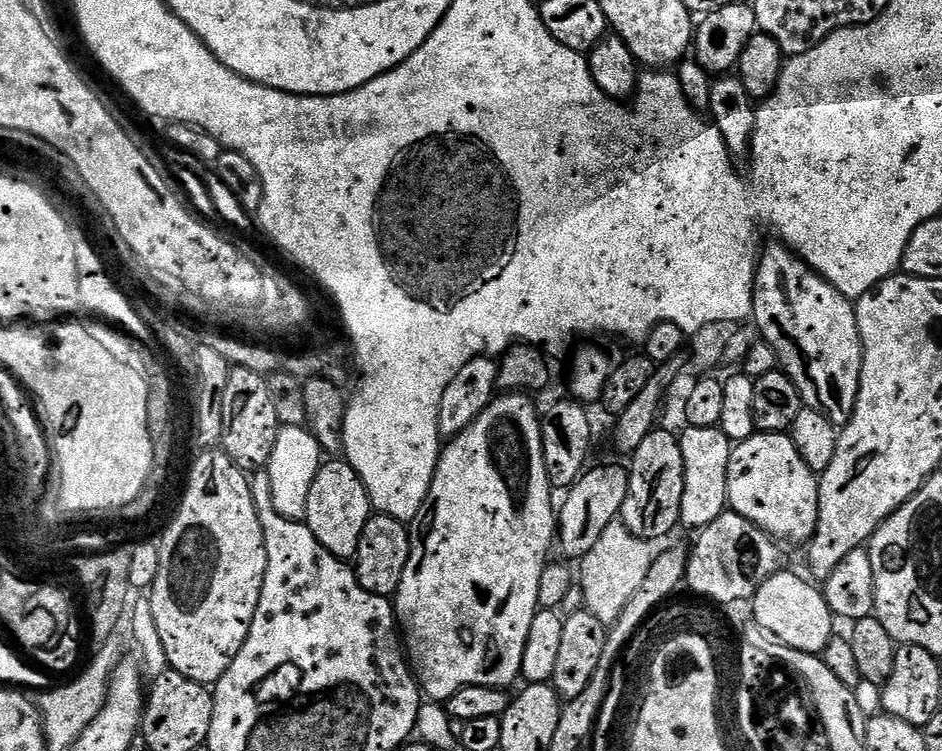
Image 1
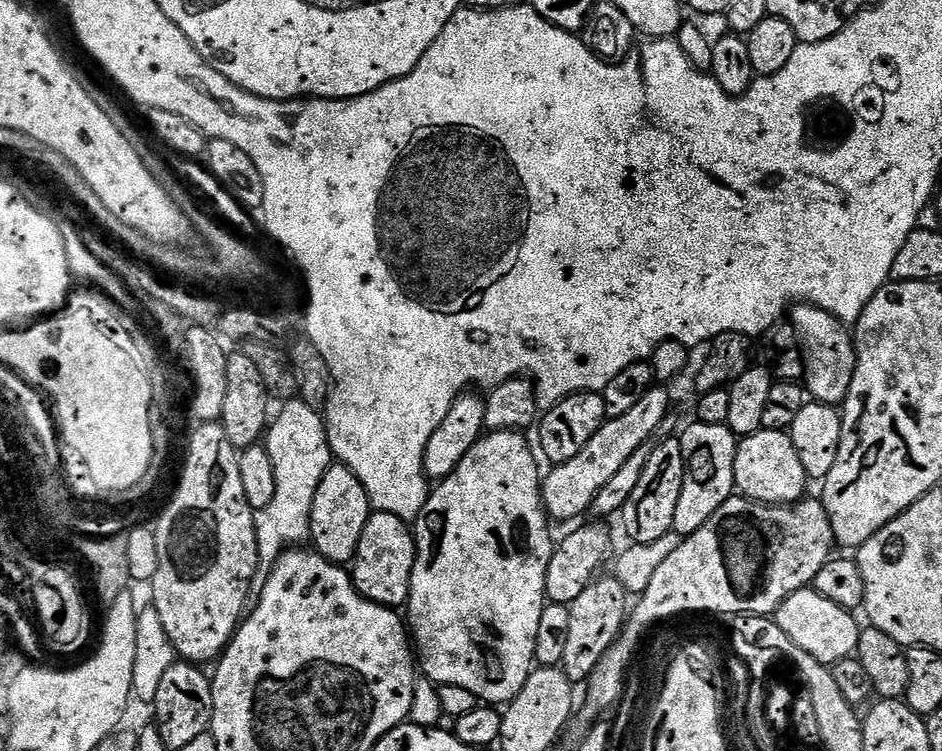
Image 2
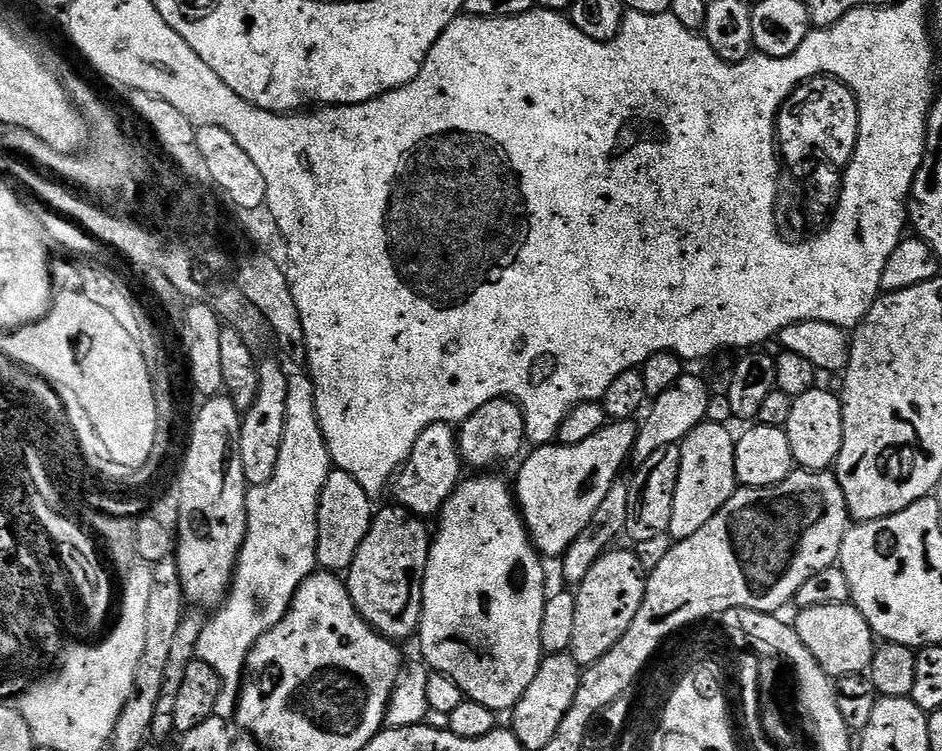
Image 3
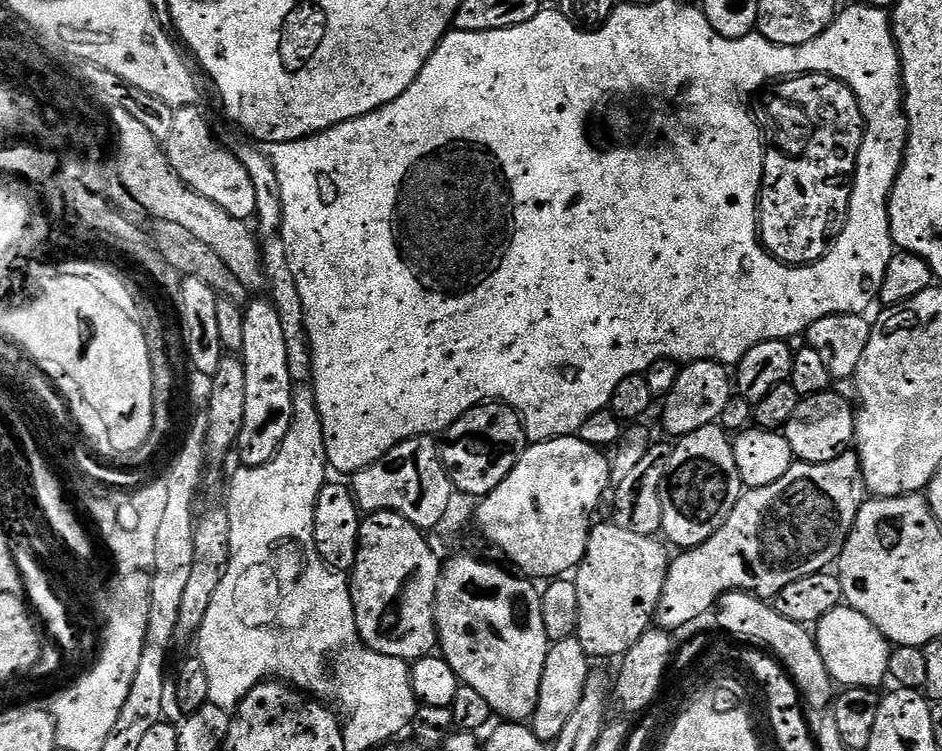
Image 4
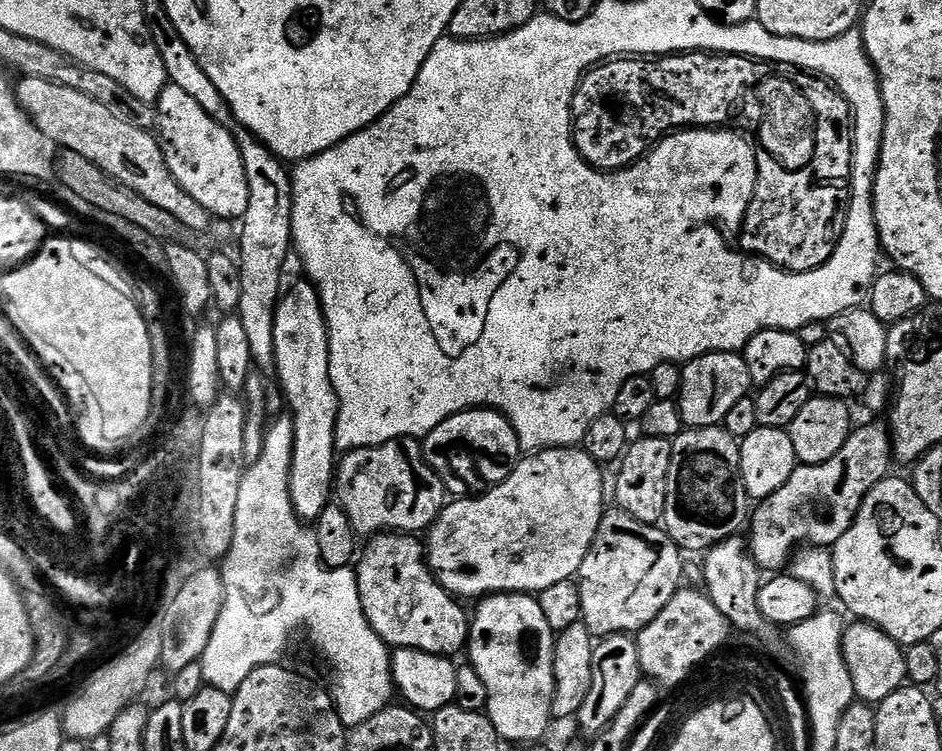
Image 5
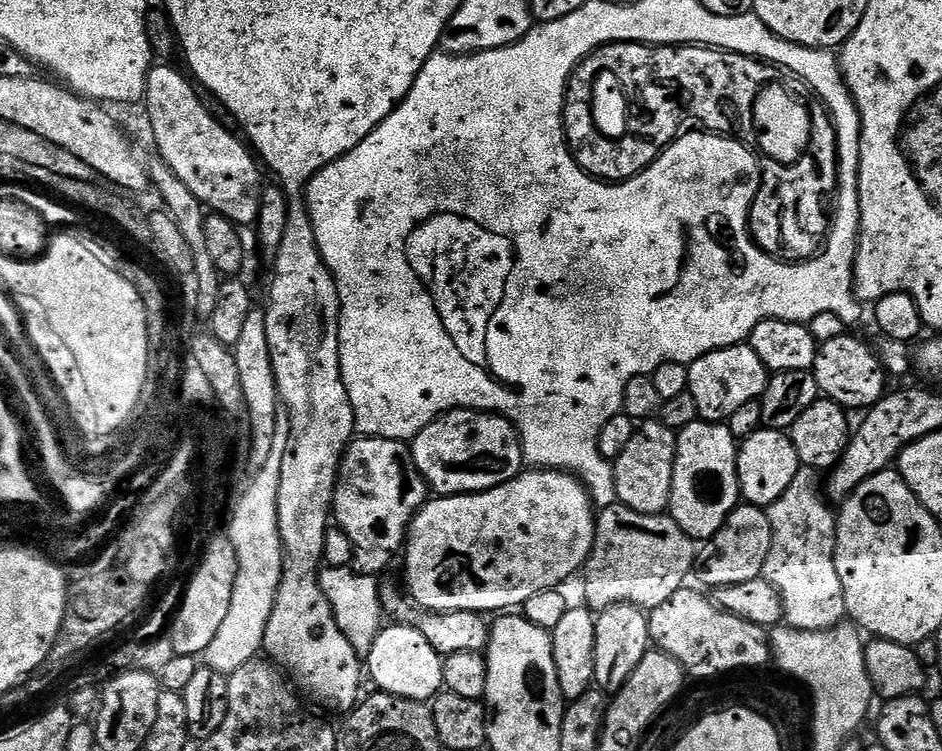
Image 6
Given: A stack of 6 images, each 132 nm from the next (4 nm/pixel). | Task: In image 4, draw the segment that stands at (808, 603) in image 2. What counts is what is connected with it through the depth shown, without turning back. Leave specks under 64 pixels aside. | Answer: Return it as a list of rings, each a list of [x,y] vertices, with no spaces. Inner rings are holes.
[[[847,606],[830,610],[826,618],[814,625],[814,635],[822,662],[826,662],[826,670],[837,685],[844,688],[879,689],[880,683],[889,679],[888,663],[892,653],[890,641],[878,631],[874,622],[870,622],[870,618],[866,618],[866,614]]]

